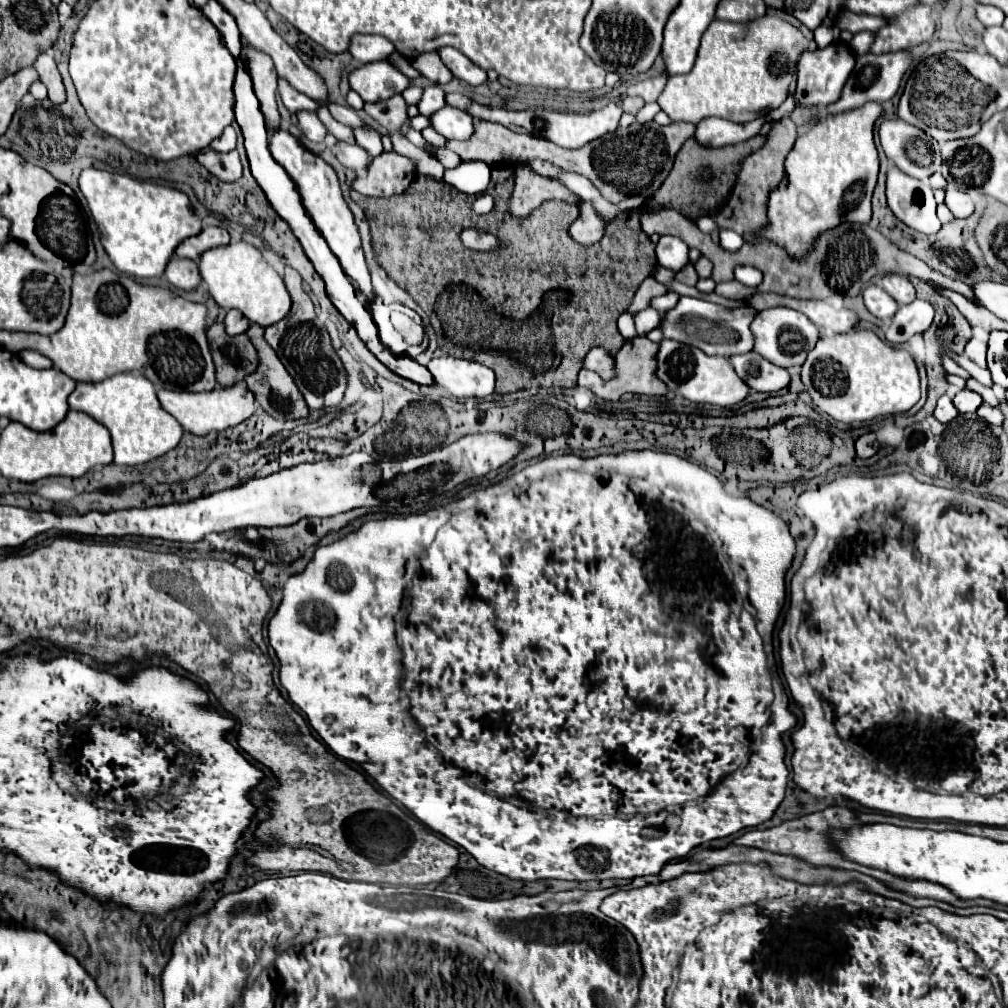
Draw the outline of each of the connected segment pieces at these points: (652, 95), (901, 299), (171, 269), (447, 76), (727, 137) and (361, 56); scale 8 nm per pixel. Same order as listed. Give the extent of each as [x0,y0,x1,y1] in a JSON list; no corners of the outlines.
[[627,71,669,103],[881,275,915,305],[165,255,201,291],[411,51,453,85],[695,119,765,147],[349,35,395,65]]

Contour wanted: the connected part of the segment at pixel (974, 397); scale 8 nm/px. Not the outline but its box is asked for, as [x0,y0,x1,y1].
[953,389,983,413]

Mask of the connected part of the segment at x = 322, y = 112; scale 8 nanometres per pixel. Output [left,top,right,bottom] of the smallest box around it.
[317,103,355,143]

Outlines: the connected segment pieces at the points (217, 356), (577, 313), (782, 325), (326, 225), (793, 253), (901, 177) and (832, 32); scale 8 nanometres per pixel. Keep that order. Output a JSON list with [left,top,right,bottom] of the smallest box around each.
[[207,323,257,387],[351,167,657,393],[751,307,819,367],[269,129,375,299],[745,103,881,261],[887,165,941,235],[815,25,839,49]]

